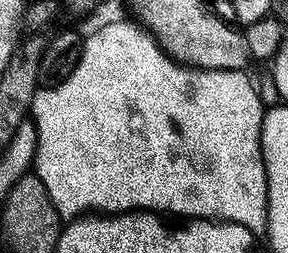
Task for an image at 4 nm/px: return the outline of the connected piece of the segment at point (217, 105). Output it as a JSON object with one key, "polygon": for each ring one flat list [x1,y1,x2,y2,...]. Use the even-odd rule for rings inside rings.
{"polygon":[[117,20,114,24,105,24,98,32,93,32,90,36,86,35,79,66,75,66,71,78,56,86,38,87,33,99,31,119,37,128,35,174,41,179,43,186,47,186,47,194,55,210,63,218,80,218,93,213,120,214,138,210,158,214,174,212,175,215,181,216,177,218,228,222,243,226,254,234,264,233,267,229,267,174,261,153,261,123,265,117,265,108,261,102,258,85,252,84,245,77,244,71,190,68,177,63,153,39,152,34,141,27,140,23,129,20]]}

